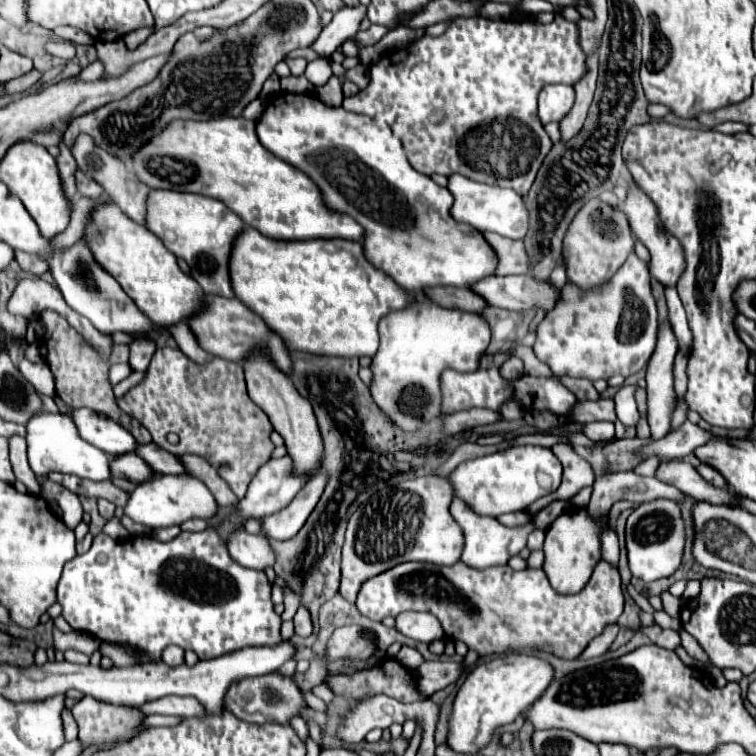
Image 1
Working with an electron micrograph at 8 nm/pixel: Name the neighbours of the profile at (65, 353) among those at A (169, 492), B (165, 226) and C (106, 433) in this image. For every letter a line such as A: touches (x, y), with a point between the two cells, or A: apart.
A: apart
B: apart
C: touches (113, 421)

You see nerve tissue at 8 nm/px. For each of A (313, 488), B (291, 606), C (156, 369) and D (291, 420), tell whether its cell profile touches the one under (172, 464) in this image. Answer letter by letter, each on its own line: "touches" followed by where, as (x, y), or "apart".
A: apart
B: apart
C: touches (165, 449)
D: apart

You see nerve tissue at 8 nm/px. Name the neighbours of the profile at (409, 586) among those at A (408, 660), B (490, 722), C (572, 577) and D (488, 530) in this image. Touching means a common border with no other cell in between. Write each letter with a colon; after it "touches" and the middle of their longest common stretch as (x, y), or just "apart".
A: apart
B: touches (514, 652)
C: touches (567, 593)
D: touches (481, 568)

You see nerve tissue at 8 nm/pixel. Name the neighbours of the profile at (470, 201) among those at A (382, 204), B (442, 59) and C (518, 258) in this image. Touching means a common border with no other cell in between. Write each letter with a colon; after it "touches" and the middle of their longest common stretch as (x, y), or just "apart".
A: touches (456, 219)
B: touches (486, 183)
C: touches (502, 235)

